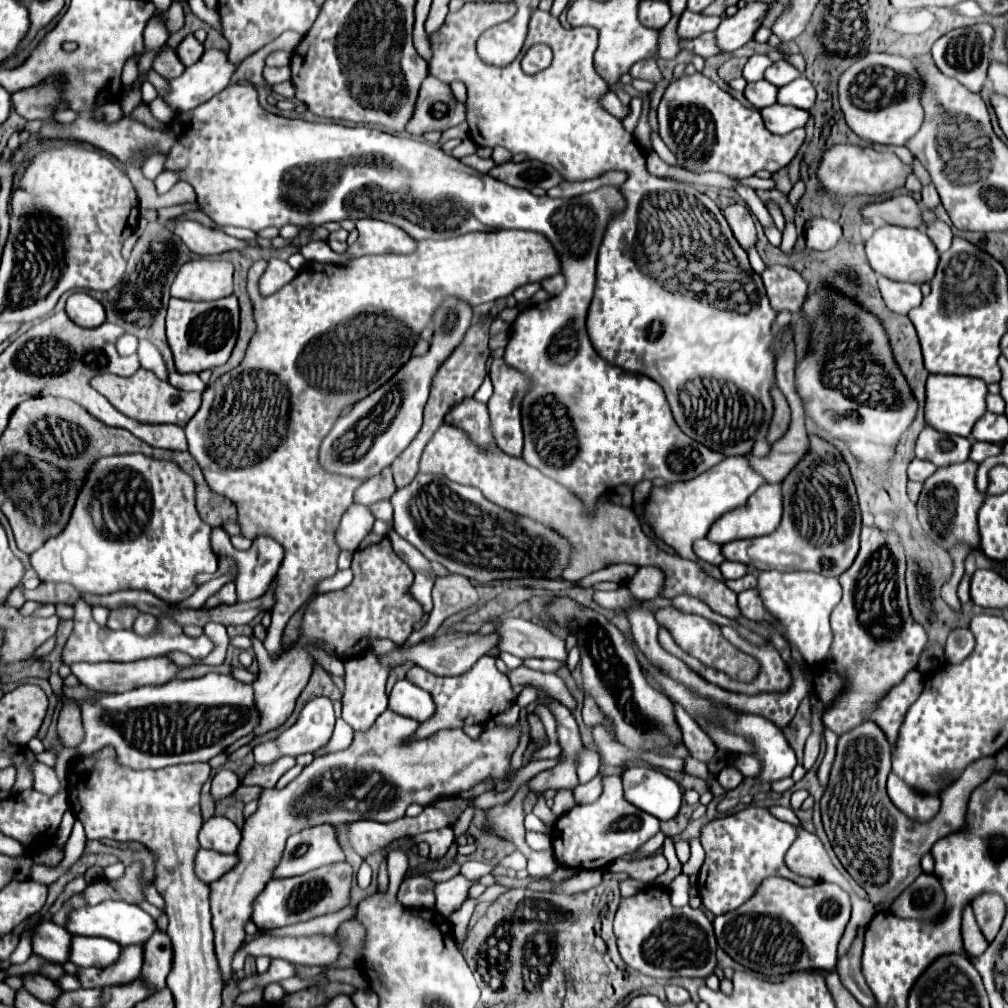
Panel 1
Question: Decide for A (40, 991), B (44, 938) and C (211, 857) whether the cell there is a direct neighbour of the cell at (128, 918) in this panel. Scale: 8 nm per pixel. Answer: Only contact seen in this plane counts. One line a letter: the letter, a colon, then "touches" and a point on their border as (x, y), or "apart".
A: apart
B: touches (68, 930)
C: apart

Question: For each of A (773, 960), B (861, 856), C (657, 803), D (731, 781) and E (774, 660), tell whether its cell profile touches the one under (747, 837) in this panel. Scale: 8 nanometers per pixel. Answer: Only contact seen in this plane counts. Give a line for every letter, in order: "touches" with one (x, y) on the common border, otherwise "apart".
A: touches (758, 890)
B: apart
C: apart
D: apart
E: apart

